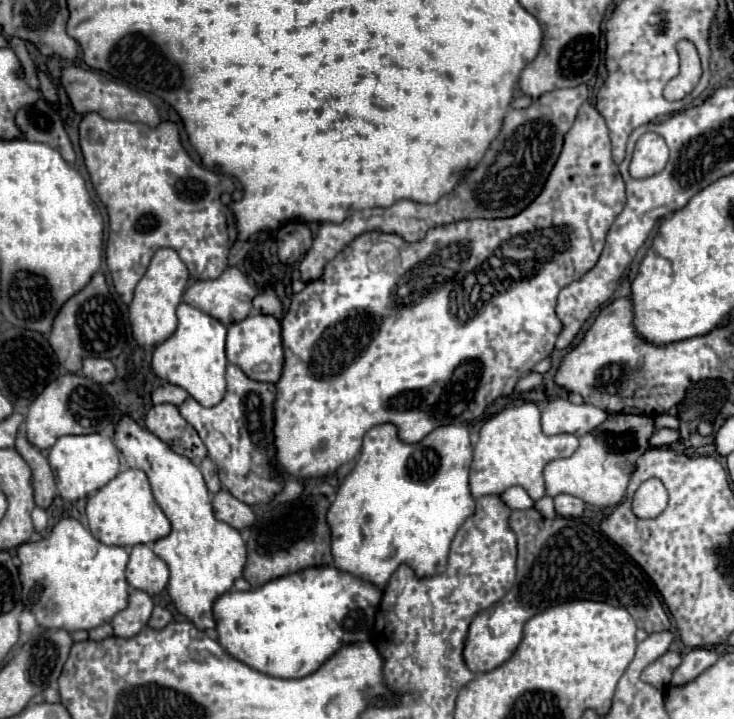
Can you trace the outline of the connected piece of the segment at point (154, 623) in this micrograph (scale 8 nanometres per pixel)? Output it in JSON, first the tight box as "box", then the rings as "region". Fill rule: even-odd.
{"box":[148,606,172,628],"region":[[[156,606],[154,612],[152,612],[152,616],[150,616],[150,620],[148,620],[148,626],[150,628],[164,628],[170,620],[172,620],[172,614],[166,608]]]}

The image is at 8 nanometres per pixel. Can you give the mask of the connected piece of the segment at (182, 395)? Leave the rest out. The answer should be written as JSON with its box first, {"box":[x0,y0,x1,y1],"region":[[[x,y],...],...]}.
{"box":[152,384,188,406],"region":[[[162,384],[160,388],[156,388],[156,390],[152,392],[152,402],[154,402],[154,404],[164,404],[164,402],[168,402],[168,404],[180,406],[180,404],[186,400],[186,396],[188,396],[188,392],[186,392],[184,388],[180,388],[180,386]]]}

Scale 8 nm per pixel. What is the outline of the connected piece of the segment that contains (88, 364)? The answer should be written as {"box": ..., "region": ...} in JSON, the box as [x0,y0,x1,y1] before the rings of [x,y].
{"box":[82,358,116,384],"region":[[[86,358],[82,362],[82,374],[98,384],[108,384],[116,378],[116,368],[110,360],[104,358]]]}

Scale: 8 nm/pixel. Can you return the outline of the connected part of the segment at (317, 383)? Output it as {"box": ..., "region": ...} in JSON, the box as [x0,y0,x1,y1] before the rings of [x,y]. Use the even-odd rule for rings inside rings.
{"box":[274,102,626,480],"region":[[[584,102],[578,110],[578,116],[574,120],[574,126],[564,138],[564,148],[558,156],[558,162],[554,170],[550,172],[550,180],[546,182],[546,188],[542,194],[530,204],[524,212],[520,212],[514,218],[506,220],[462,220],[446,226],[436,226],[428,230],[426,238],[416,244],[402,244],[394,246],[388,240],[402,240],[392,234],[380,234],[380,232],[366,232],[358,236],[344,252],[340,252],[326,268],[320,280],[306,284],[306,288],[300,294],[292,296],[292,306],[286,312],[282,320],[282,340],[284,340],[284,372],[282,378],[276,382],[276,400],[274,400],[274,468],[278,468],[278,476],[282,480],[288,478],[322,478],[328,474],[334,474],[342,464],[356,458],[356,454],[362,448],[362,436],[378,424],[394,424],[398,428],[398,438],[406,444],[416,444],[424,436],[428,436],[434,428],[442,424],[464,424],[468,420],[474,420],[484,414],[486,406],[492,404],[496,398],[512,394],[514,384],[518,378],[528,376],[532,366],[544,360],[556,344],[556,338],[562,330],[562,324],[554,312],[556,308],[556,296],[558,292],[574,282],[580,280],[596,262],[604,248],[606,234],[614,222],[614,218],[622,212],[626,204],[626,192],[624,192],[624,180],[618,172],[618,166],[612,160],[610,152],[610,136],[606,122],[602,114],[590,104]],[[320,298],[320,306],[316,310],[308,310],[308,316],[300,316],[300,306],[304,300]]]}

